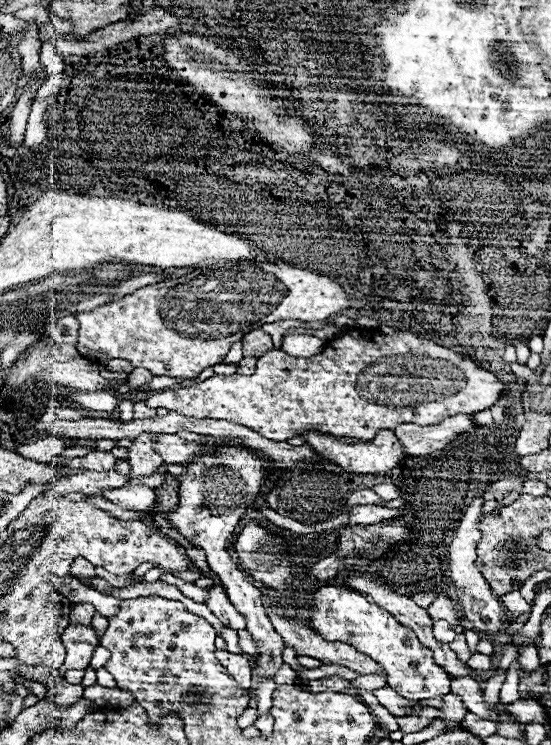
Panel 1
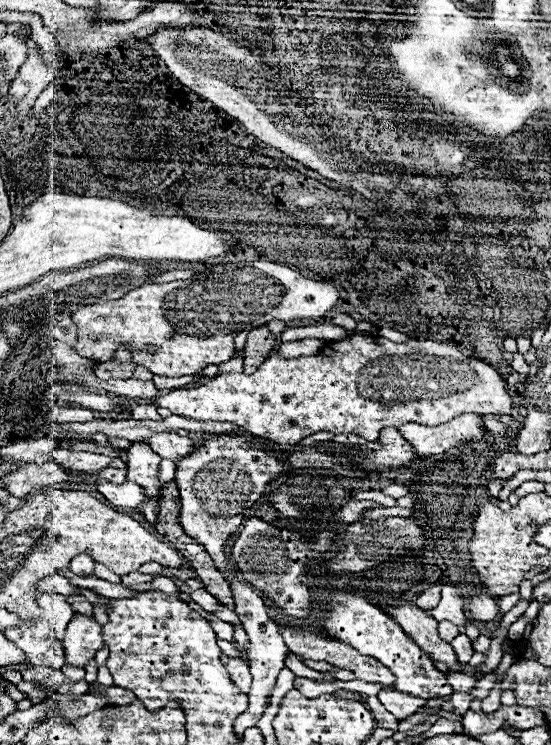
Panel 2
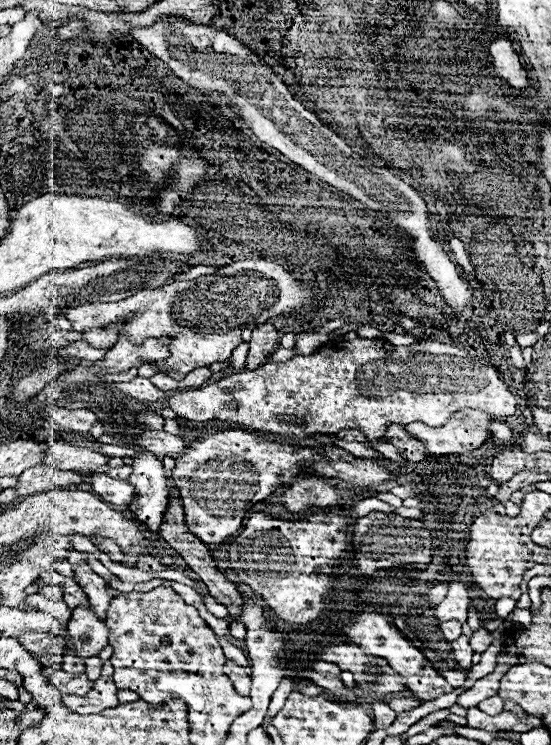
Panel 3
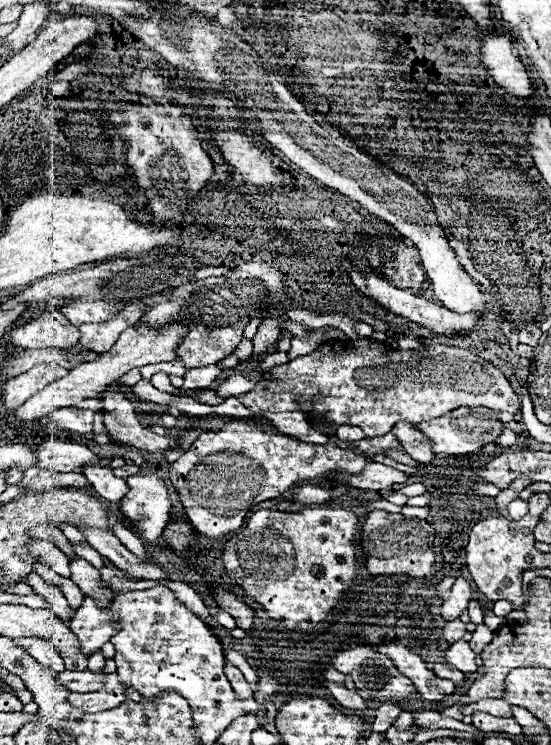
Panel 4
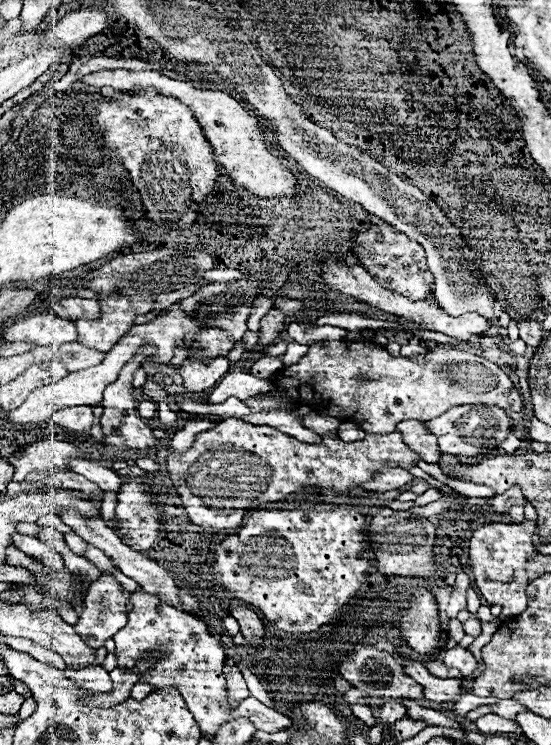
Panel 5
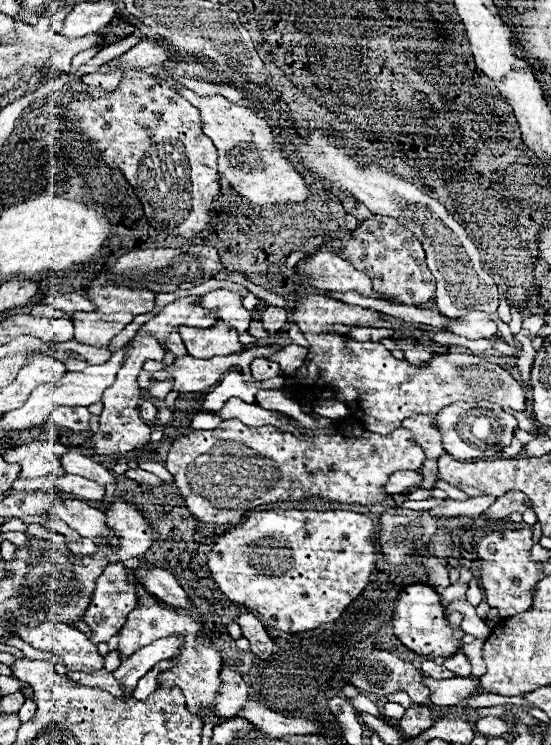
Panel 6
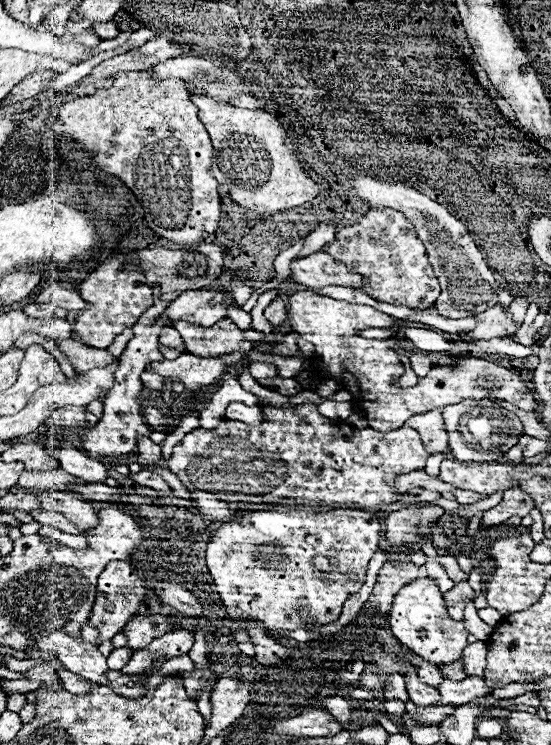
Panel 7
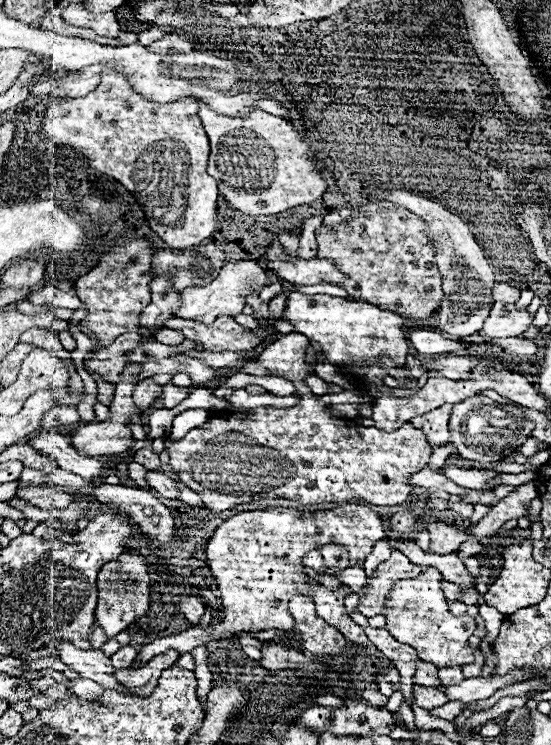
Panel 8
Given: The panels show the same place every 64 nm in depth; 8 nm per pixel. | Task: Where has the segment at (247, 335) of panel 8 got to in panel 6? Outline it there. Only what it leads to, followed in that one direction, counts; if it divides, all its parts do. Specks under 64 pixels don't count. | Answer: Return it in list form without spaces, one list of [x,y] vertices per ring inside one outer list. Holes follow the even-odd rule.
[[[216,322],[212,328],[178,328],[182,340],[186,342],[188,354],[196,358],[212,358],[216,354],[236,354],[246,350],[238,340],[238,332],[226,322]]]

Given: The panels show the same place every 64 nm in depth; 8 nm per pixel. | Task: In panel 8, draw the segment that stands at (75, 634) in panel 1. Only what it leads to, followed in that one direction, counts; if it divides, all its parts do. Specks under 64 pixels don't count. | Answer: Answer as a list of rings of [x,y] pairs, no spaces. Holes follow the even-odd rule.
[[[124,550],[118,560],[110,560],[98,572],[98,606],[96,622],[104,628],[106,636],[124,632],[130,624],[140,620],[150,610],[150,572],[148,562],[136,550]]]

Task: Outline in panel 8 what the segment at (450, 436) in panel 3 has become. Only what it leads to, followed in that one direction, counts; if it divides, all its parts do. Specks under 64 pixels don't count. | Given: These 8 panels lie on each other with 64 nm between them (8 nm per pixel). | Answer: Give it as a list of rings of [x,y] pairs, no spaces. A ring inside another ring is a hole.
[[[472,396],[464,402],[458,402],[450,416],[450,434],[452,442],[458,448],[458,454],[466,460],[476,462],[500,462],[512,452],[516,452],[534,430],[534,422],[524,418],[524,408],[514,404],[498,404],[486,396]]]

